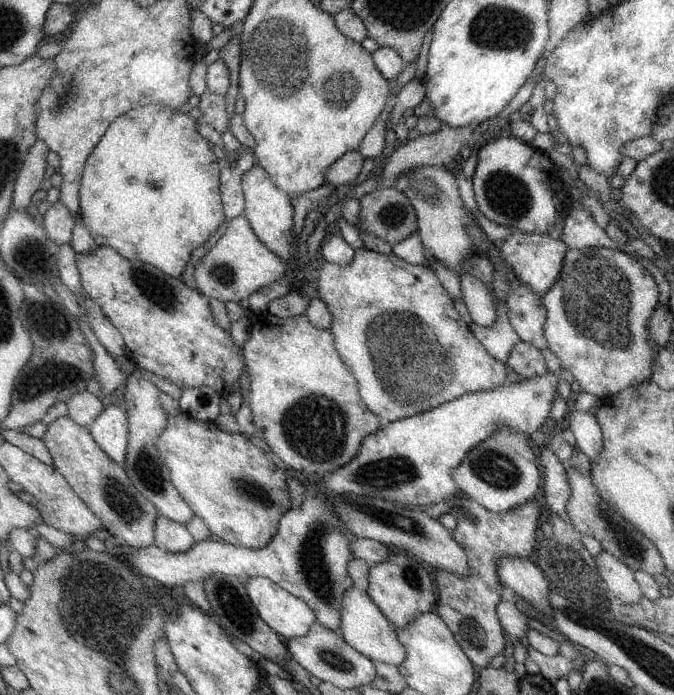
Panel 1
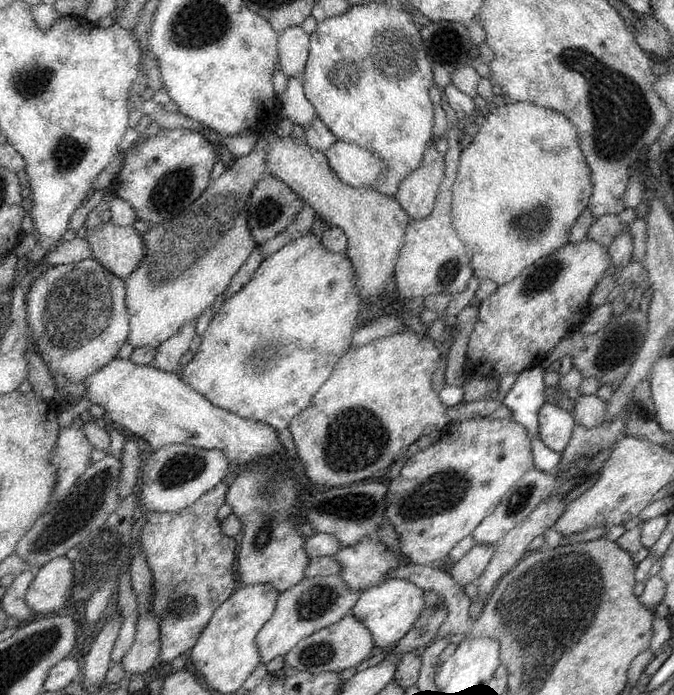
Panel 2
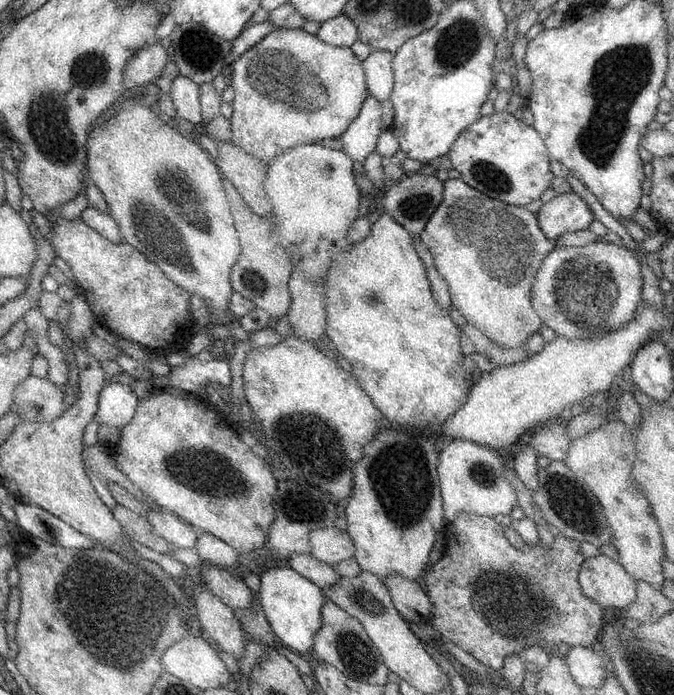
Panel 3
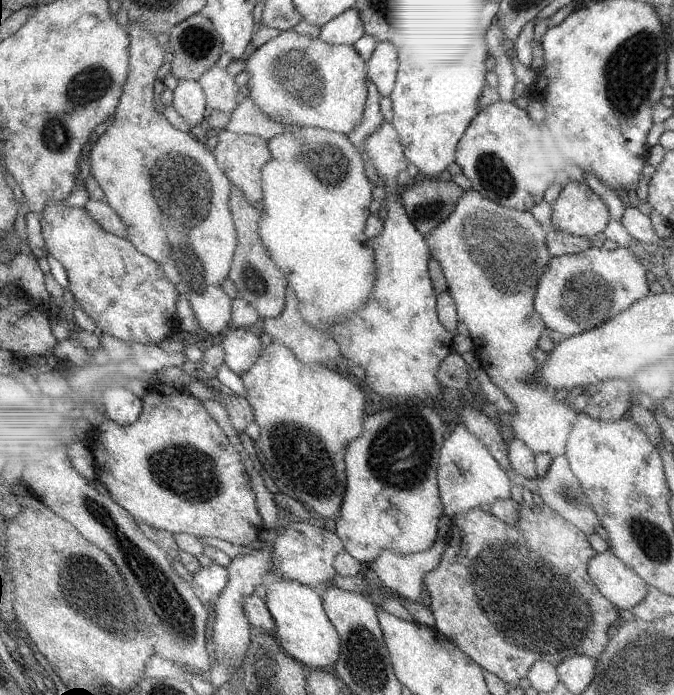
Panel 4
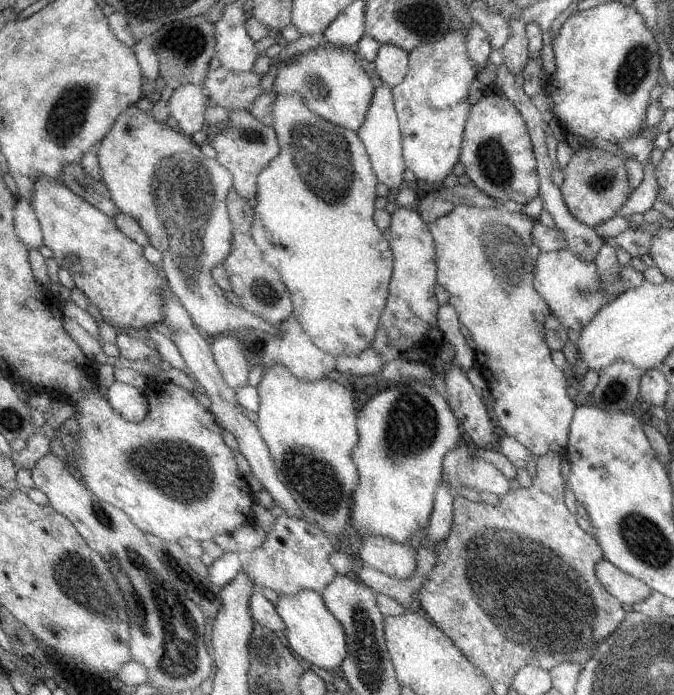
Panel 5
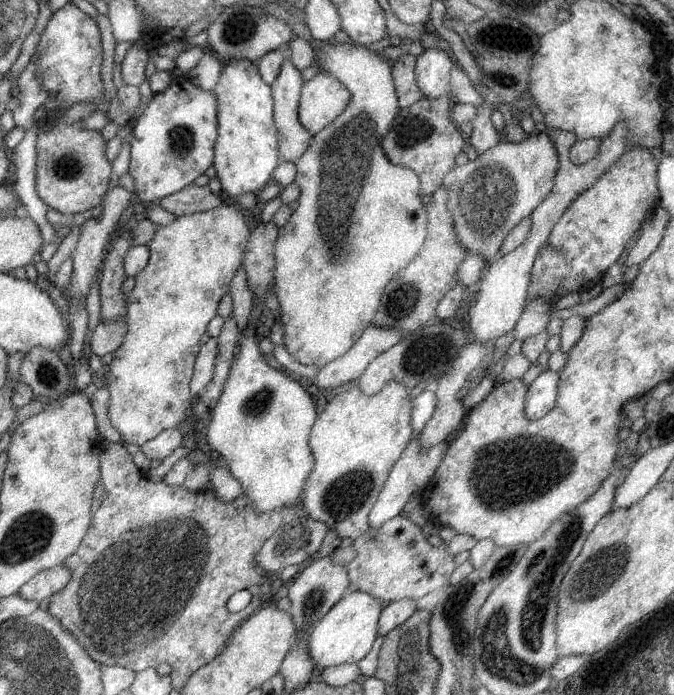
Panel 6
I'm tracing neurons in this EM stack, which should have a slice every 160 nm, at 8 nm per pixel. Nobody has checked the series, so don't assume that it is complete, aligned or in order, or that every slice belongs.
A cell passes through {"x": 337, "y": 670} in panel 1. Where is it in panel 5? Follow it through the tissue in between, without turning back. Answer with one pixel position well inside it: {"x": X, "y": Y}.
{"x": 368, "y": 671}

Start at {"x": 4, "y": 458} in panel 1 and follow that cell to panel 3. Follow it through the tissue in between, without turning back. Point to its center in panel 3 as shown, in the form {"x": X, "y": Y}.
{"x": 42, "y": 463}

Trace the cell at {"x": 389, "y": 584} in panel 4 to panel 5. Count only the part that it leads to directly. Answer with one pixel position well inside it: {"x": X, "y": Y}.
{"x": 395, "y": 559}

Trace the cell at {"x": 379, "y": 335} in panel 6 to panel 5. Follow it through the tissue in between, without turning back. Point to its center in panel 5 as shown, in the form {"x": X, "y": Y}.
{"x": 158, "y": 175}

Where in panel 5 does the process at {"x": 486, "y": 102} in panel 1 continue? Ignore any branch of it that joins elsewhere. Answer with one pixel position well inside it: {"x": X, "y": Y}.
{"x": 431, "y": 103}

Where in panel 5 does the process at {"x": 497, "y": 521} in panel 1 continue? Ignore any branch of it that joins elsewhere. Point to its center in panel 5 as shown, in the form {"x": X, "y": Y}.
{"x": 555, "y": 611}

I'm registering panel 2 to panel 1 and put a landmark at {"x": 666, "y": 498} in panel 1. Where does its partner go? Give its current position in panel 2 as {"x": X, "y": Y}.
{"x": 3, "y": 500}

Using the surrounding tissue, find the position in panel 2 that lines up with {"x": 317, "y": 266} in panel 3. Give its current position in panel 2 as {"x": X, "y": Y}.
{"x": 368, "y": 261}

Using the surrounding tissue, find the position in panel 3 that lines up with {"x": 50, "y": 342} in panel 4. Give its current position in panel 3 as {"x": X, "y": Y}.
{"x": 56, "y": 337}

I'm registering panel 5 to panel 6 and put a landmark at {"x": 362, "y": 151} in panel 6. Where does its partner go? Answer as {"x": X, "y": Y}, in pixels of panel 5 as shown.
{"x": 311, "y": 151}

